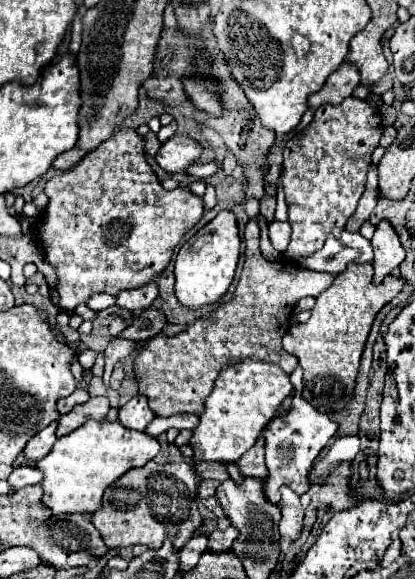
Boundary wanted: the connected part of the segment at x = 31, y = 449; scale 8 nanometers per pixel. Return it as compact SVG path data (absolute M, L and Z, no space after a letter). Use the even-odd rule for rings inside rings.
M57 421L49 423L43 431L39 431L39 433L27 443L27 447L23 449L23 453L25 453L25 457L27 457L29 461L39 461L39 457L45 457L45 455L51 451L53 443L57 441L55 429L57 429Z

